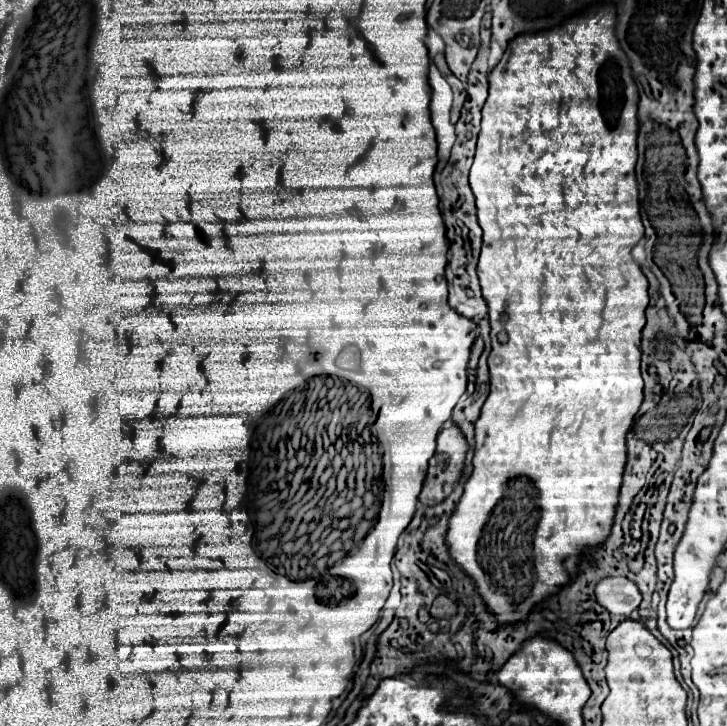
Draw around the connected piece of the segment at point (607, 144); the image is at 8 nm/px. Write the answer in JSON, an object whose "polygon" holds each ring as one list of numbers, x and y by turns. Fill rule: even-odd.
{"polygon":[[608,2,592,4,592,8,584,14,572,16,548,32,516,36,516,40,512,40,512,44,504,50,502,60,488,74,488,82,490,90,482,108,482,130,478,134,476,156,470,168,470,186,476,196,478,222,484,230,478,278,482,296,488,300,488,314,492,322,492,354,488,356,490,394,476,422,474,470,450,518,446,542,452,558,474,578,488,610,496,614,500,624,514,624,524,620,536,602,570,582,576,574,578,554,584,546,598,546,610,534,626,464,626,432,632,426,644,398,644,384,640,376,640,334,646,322,644,310,648,306,648,280,630,254,630,250,644,238,636,184,638,88,632,76,630,60,616,38,616,8],[528,194,536,198,536,204,526,204]]}

